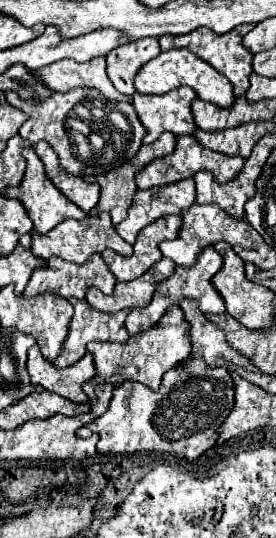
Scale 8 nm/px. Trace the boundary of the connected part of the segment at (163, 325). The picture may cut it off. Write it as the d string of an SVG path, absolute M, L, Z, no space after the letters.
M171 308L171 310L167 310L167 314L163 314L163 318L151 330L131 336L125 344L89 342L87 350L93 354L95 370L97 370L95 378L91 378L91 382L87 382L87 386L83 386L89 400L95 402L93 388L99 382L109 382L117 388L125 380L137 380L137 382L143 382L145 386L149 386L151 390L159 390L163 374L167 370L171 370L177 362L183 362L187 356L191 356L191 342L187 336L187 328L189 328L189 322L185 320L183 310Z

